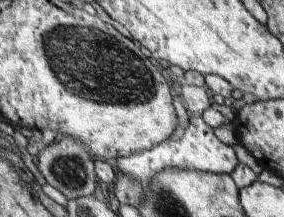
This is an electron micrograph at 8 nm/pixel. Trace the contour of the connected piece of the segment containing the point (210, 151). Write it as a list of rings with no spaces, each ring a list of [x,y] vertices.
[[[194,115],[190,118],[190,125],[186,130],[181,131],[180,140],[165,140],[150,150],[143,150],[127,157],[118,157],[117,162],[119,172],[137,178],[144,186],[164,169],[196,169],[202,172],[228,174],[239,165],[234,149],[214,135],[214,129],[206,124],[202,115]]]

